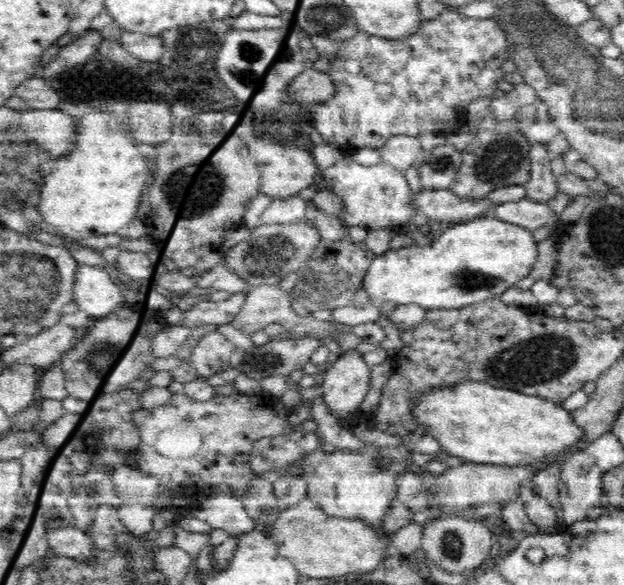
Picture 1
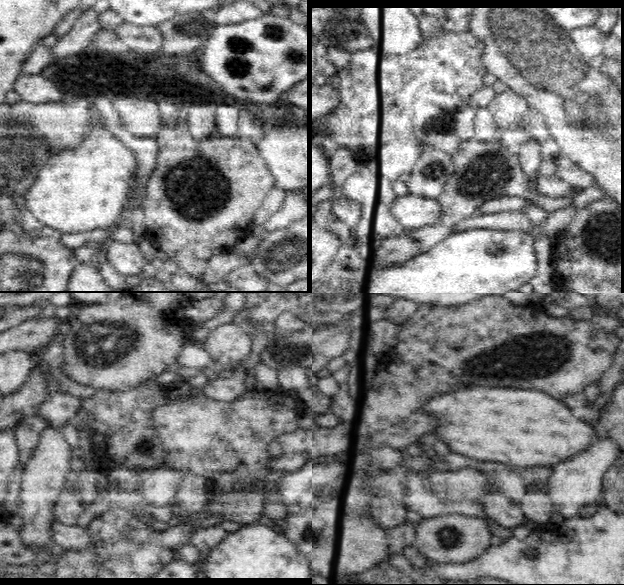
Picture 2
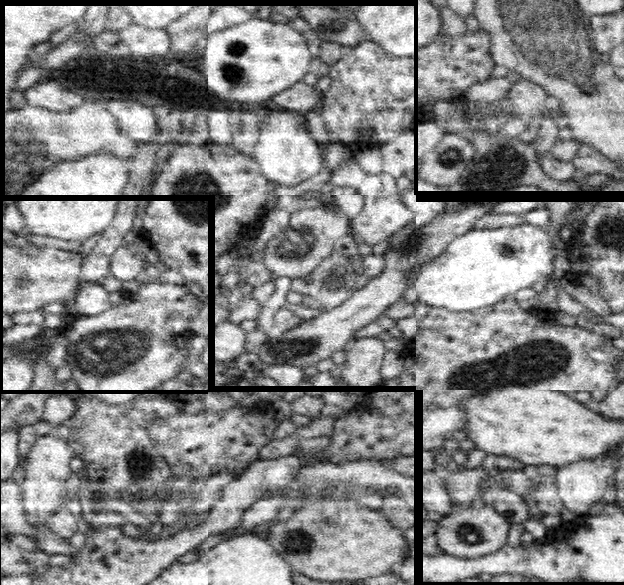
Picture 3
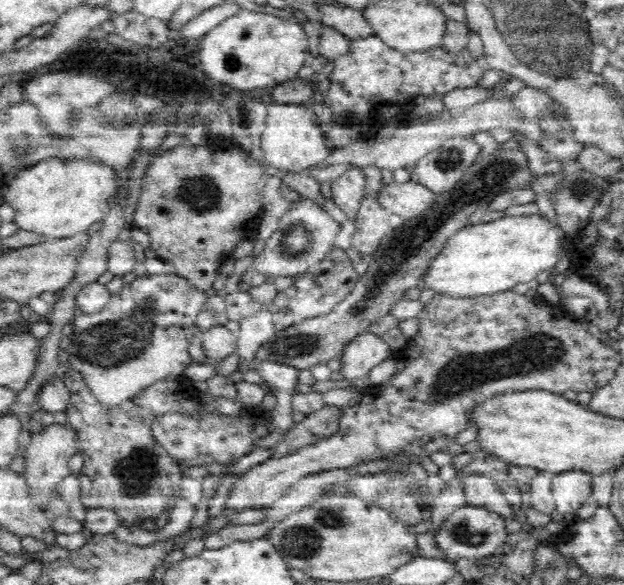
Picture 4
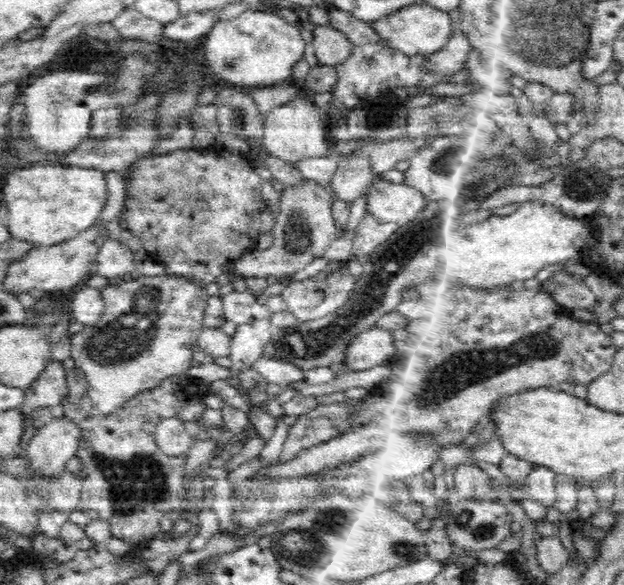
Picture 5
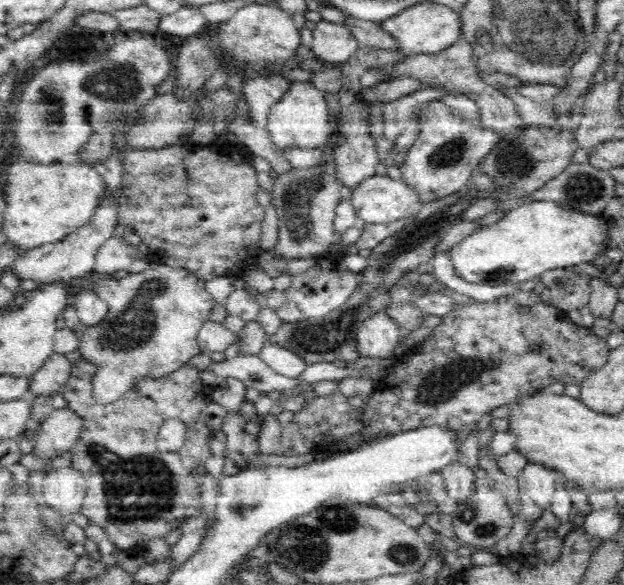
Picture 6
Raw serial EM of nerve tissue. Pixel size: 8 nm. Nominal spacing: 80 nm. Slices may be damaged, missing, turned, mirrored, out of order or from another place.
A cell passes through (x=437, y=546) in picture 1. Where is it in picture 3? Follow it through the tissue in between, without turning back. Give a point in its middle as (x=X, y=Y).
(x=472, y=532)

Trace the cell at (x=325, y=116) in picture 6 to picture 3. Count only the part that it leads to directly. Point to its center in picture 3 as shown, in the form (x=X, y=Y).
(x=286, y=153)

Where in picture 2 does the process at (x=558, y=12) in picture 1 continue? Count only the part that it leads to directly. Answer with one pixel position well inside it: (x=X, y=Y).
(x=569, y=15)

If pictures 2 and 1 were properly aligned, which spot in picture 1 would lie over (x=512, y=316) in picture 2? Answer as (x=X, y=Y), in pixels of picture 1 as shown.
(x=515, y=316)

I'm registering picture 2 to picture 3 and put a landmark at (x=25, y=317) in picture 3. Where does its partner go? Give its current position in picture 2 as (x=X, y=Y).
(x=26, y=305)

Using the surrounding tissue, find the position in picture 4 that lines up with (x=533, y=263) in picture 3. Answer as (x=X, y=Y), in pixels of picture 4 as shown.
(x=533, y=256)

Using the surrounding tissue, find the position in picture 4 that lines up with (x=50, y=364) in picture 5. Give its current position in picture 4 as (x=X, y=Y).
(x=51, y=361)

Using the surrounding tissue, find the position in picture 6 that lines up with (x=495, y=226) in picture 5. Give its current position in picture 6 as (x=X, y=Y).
(x=494, y=229)

